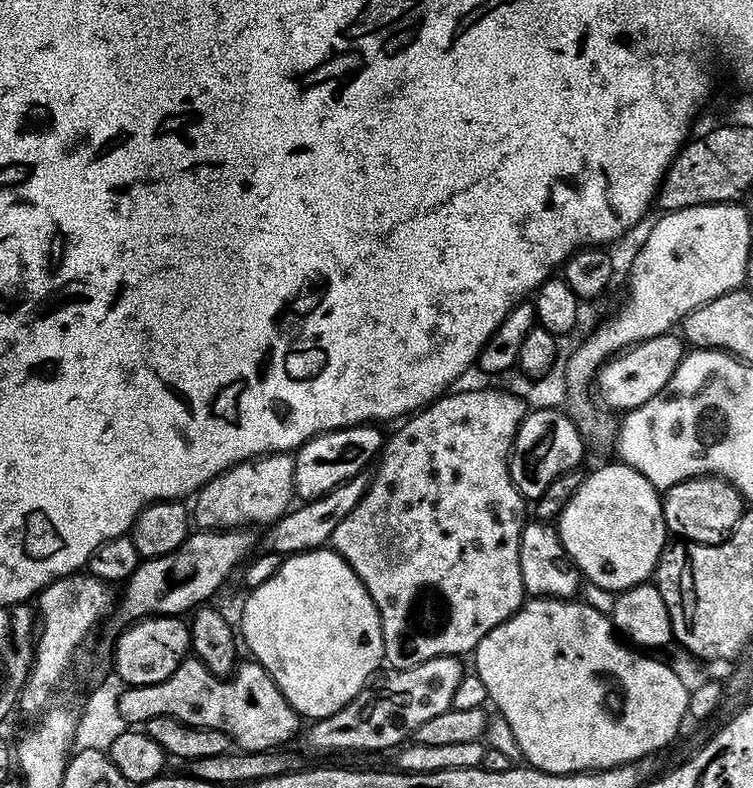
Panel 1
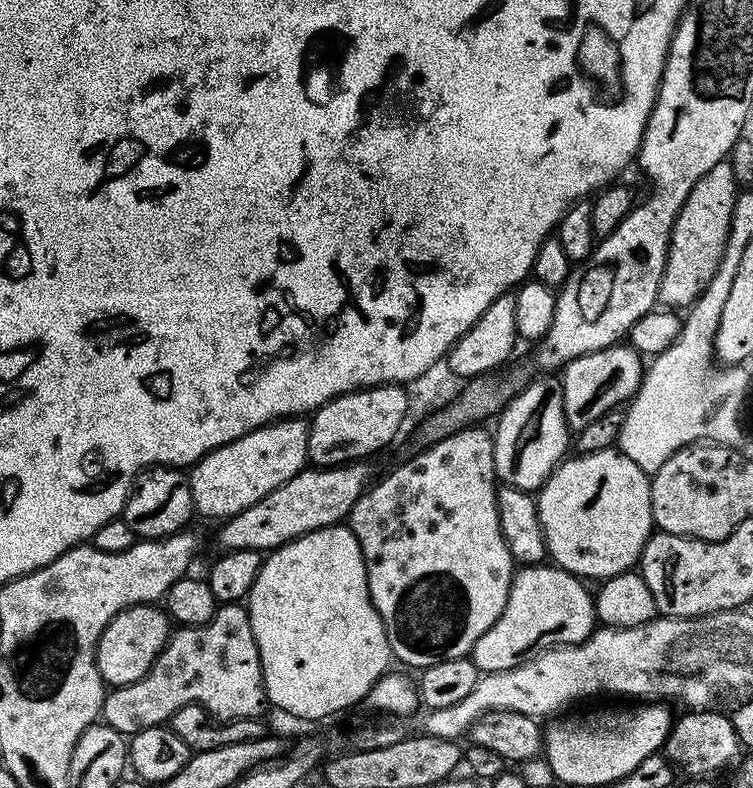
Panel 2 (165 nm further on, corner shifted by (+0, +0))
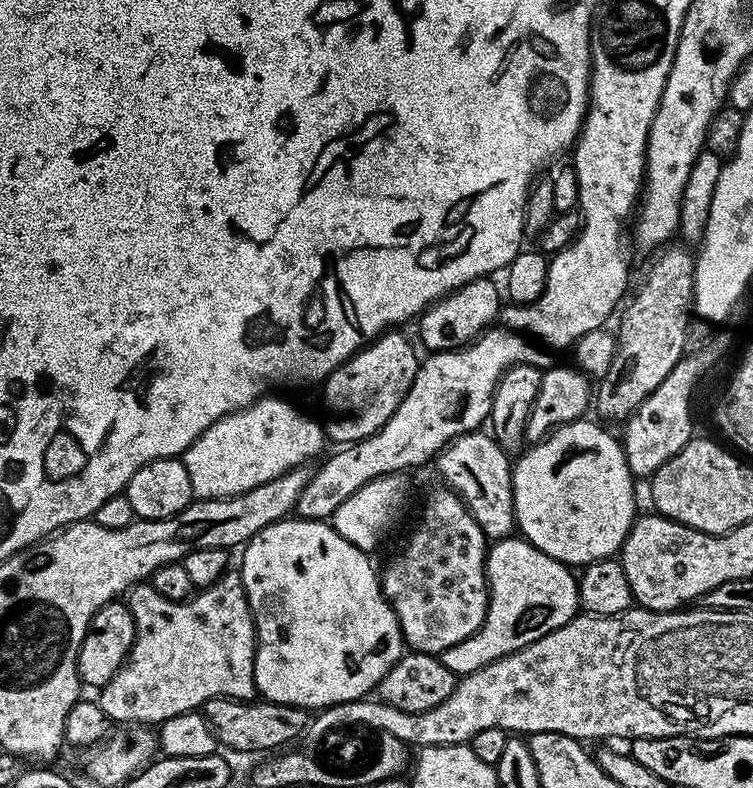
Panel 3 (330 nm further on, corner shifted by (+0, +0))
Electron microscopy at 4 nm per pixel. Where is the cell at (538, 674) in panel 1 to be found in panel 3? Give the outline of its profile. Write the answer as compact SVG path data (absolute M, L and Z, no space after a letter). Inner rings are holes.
M523 538L495 541L488 550L486 570L488 613L482 626L473 636L458 642L458 646L450 646L439 653L446 670L458 678L522 650L530 646L530 642L538 642L538 638L558 630L558 626L566 626L580 608L580 589L573 569L550 558Z

